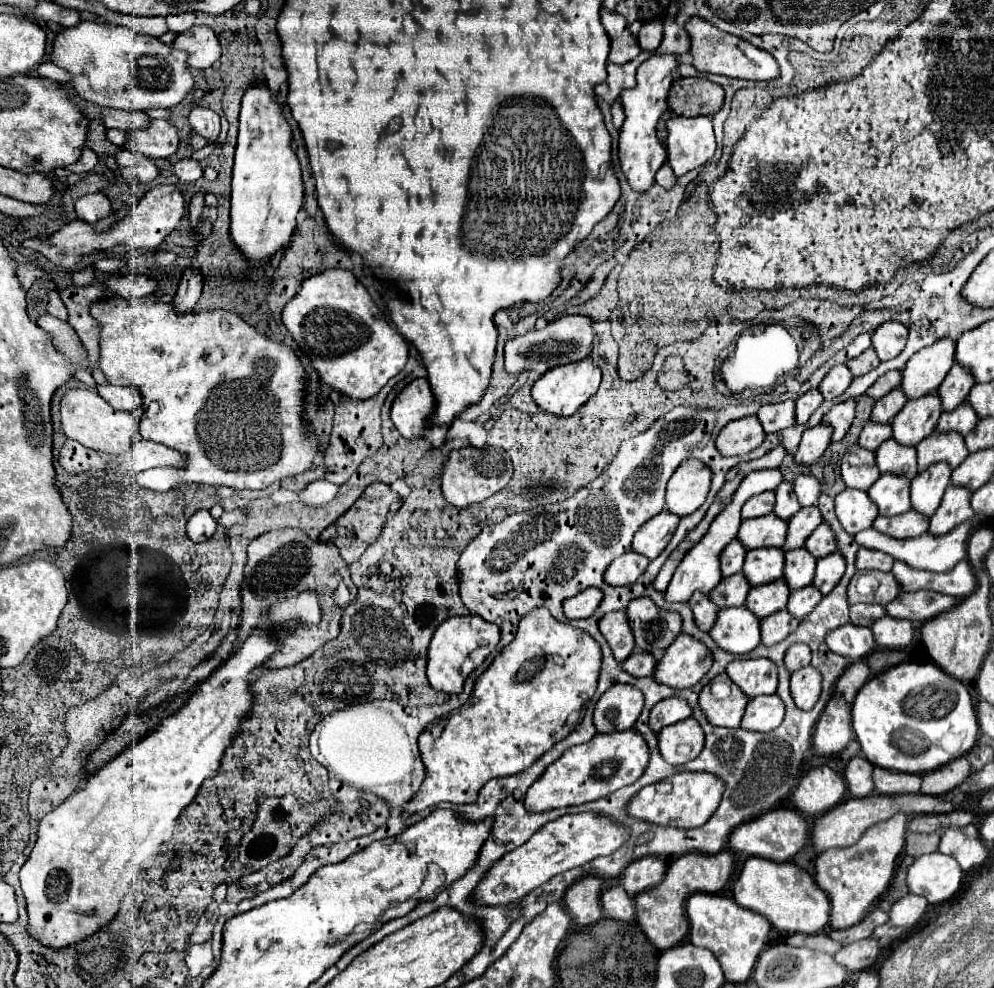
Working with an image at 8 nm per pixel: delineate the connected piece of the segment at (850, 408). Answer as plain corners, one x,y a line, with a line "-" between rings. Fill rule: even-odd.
850,398
846,402
840,402
840,404
834,404
830,408
830,412
822,418
824,424
830,424
834,428
834,434
832,434
832,442
838,442
846,436
852,420
854,420
854,412
856,412
856,400

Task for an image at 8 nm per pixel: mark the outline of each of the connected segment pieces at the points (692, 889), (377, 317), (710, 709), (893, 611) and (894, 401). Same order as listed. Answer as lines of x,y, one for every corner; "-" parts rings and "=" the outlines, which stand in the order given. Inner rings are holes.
722,850
718,854
696,852
678,856
670,864
664,880
658,886
654,886
654,890
646,890
634,898
638,924
642,926
644,934
654,942
654,946
658,946
658,950
668,950
670,946
676,946
688,934
690,926
686,916
686,900
696,892
720,892
732,874
732,864
734,854
730,850
=
332,268
306,278
298,294
282,308
282,324
318,372
318,406
326,404
330,392
354,400
376,396
408,360
408,342
390,328
366,288
350,270
=
722,672
720,676
716,676
712,682
730,682
730,696
724,700
714,698
710,684
704,686
702,694
700,694
700,706
702,710
706,710
706,716
710,718
710,722
714,726
724,726
724,728
740,728
740,720
744,716
746,704
750,702
750,698
728,678
726,672
=
916,590
916,592
902,592
894,602
886,604
886,612
892,618
906,618
910,622
926,622
936,614
942,614
954,608
960,598
940,594
934,590
=
894,388
874,404
872,420
874,422
892,422
892,418
902,410
904,404
906,404
906,394
902,392
902,388

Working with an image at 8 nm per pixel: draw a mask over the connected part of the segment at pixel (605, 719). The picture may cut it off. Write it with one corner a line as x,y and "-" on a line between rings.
614,684
596,704
594,726
598,732
620,732
632,728
644,708
644,694
630,684

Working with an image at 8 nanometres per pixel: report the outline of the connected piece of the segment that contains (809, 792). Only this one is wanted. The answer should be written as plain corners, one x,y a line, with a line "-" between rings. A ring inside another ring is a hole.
828,766
812,768
798,784
792,800
798,812
818,816
832,810
846,794
846,782

